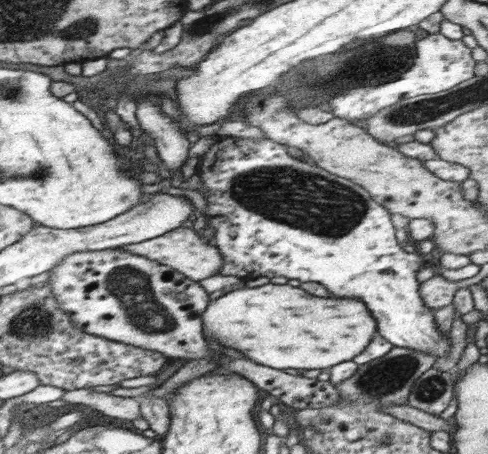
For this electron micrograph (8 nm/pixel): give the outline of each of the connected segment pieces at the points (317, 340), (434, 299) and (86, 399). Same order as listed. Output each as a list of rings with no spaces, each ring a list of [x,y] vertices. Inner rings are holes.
[[[288,284],[240,288],[216,298],[210,302],[210,310],[206,310],[206,338],[214,338],[218,344],[228,348],[232,346],[232,350],[238,350],[250,360],[275,370],[332,369],[332,366],[352,360],[356,354],[360,354],[374,338],[376,330],[376,320],[370,316],[364,302],[344,298],[316,298],[302,288],[292,288]]]
[[[436,273],[432,278],[422,282],[421,297],[425,305],[436,311],[453,302],[453,296],[459,288],[469,288],[472,284],[468,279],[460,281],[448,281],[441,274]]]
[[[89,389],[66,391],[61,400],[71,405],[93,407],[94,410],[109,416],[110,419],[119,418],[119,420],[132,422],[142,415],[142,407],[137,399],[121,398]]]

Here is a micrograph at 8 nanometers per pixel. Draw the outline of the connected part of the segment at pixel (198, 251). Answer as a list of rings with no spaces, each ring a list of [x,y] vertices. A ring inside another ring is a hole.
[[[178,227],[162,233],[162,236],[157,236],[141,243],[124,245],[119,249],[129,251],[132,254],[142,255],[144,258],[153,259],[166,266],[171,266],[174,270],[181,271],[186,278],[194,279],[198,282],[201,282],[204,278],[217,275],[221,272],[222,265],[224,265],[221,251],[212,243],[204,243],[193,228],[187,227]]]

